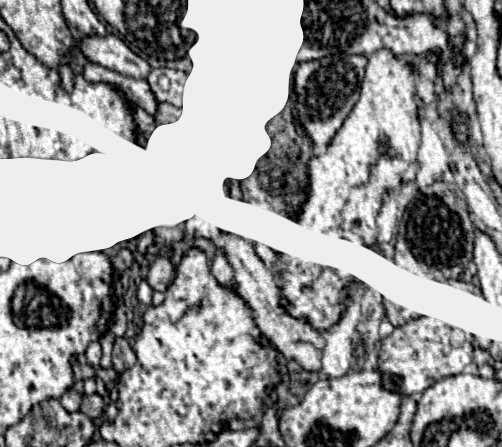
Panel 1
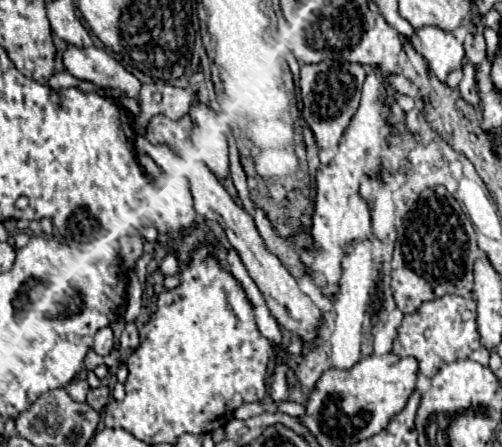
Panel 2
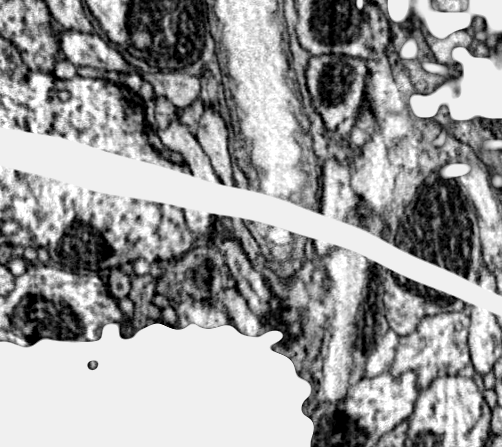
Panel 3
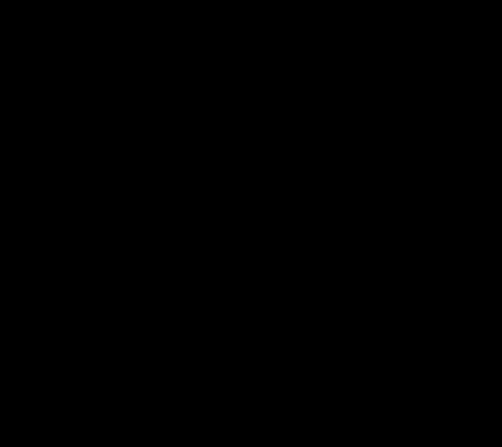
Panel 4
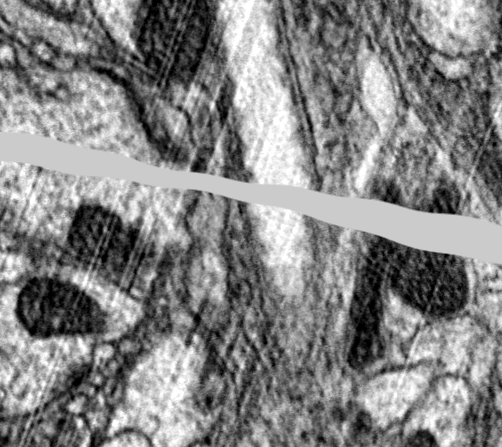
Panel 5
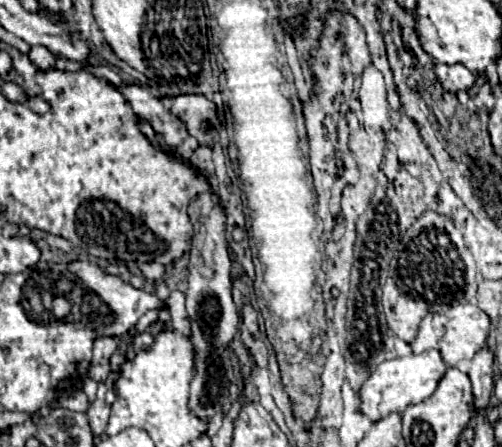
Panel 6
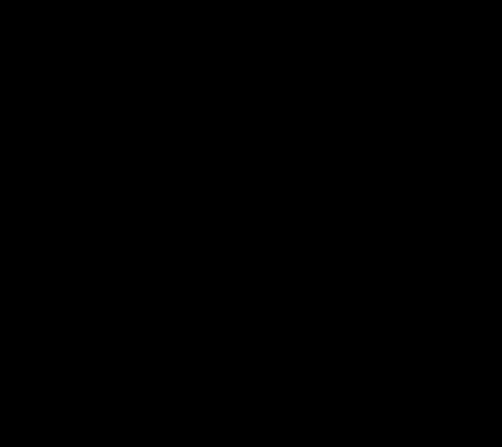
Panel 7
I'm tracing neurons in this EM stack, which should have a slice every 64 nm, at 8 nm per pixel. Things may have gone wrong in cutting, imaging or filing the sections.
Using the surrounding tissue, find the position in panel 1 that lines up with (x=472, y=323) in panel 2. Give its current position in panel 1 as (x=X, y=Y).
(x=463, y=341)

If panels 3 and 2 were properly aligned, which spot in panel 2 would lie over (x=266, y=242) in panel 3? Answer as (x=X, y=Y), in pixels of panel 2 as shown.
(x=273, y=227)

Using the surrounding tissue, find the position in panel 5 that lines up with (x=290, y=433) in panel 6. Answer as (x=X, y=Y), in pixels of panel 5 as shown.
(x=288, y=444)

